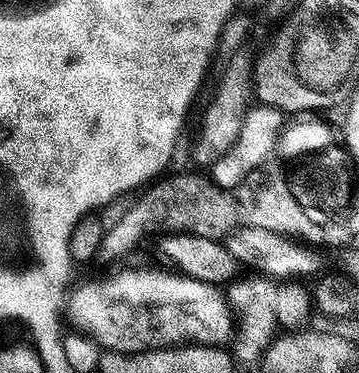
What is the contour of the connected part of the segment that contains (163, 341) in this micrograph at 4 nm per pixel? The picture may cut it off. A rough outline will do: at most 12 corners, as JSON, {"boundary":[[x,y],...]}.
{"boundary":[[122,269],[69,294],[65,316],[103,350],[225,346],[219,286]]}

